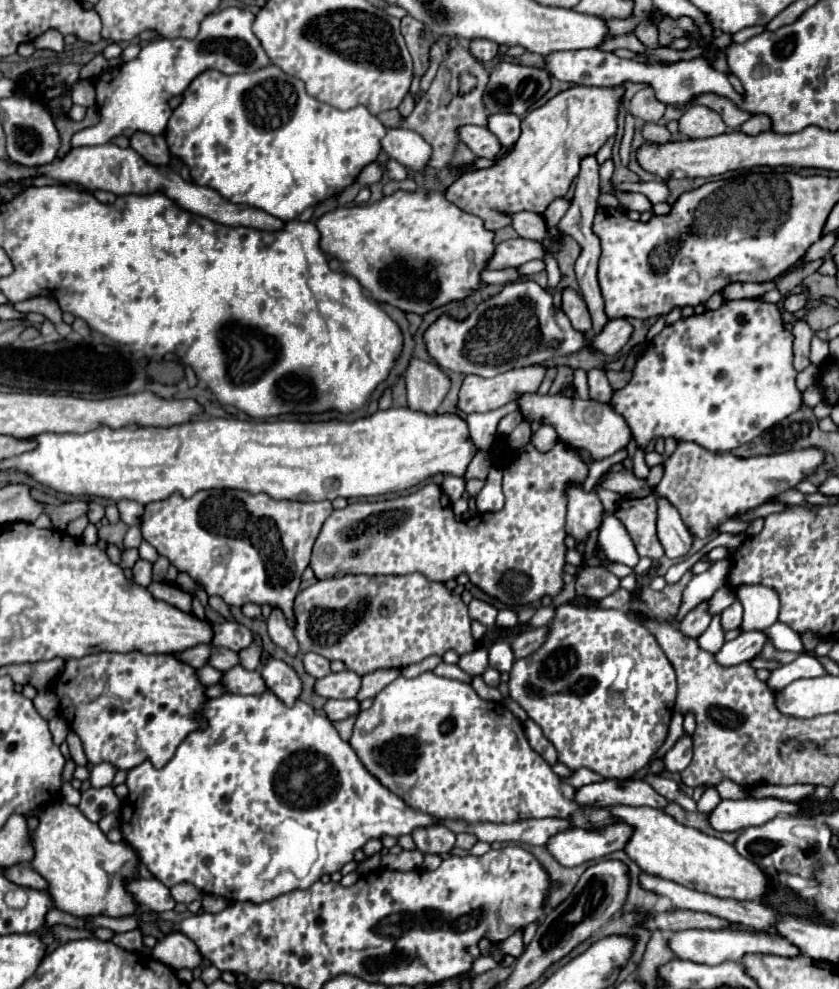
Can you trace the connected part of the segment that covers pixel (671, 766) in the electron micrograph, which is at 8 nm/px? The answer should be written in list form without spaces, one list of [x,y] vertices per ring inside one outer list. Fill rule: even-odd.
[[[684,733],[674,747],[664,755],[664,767],[670,773],[680,773],[690,765],[692,759],[692,737],[688,733]]]

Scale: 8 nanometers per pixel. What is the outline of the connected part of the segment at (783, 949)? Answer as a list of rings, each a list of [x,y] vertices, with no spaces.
[[[688,929],[678,931],[670,937],[670,947],[680,959],[688,959],[704,965],[718,965],[724,961],[740,961],[744,955],[780,955],[796,957],[802,955],[798,947],[792,947],[788,939],[776,939],[776,935],[760,935],[756,931],[708,931],[708,929]]]

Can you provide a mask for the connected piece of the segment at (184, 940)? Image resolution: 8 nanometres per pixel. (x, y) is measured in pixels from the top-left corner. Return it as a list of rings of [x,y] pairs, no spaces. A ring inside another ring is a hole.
[[[170,933],[166,935],[162,941],[158,941],[158,945],[152,949],[154,959],[158,959],[160,963],[172,967],[172,969],[196,969],[202,965],[202,955],[196,947],[196,943],[192,943],[186,935],[182,933]]]

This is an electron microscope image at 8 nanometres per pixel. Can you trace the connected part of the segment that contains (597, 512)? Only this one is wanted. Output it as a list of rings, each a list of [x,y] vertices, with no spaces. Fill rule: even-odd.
[[[582,487],[568,489],[566,531],[576,541],[586,541],[588,533],[602,525],[602,503],[598,495],[586,493]]]

